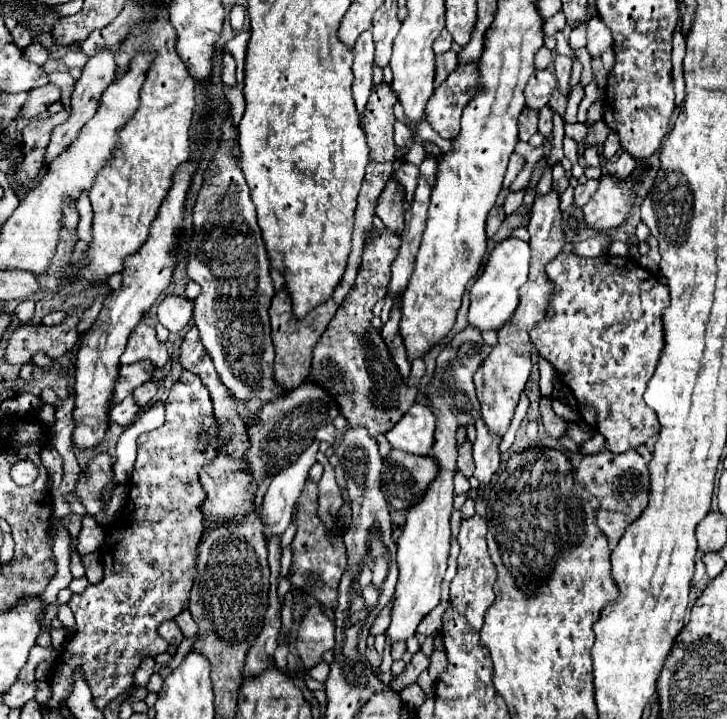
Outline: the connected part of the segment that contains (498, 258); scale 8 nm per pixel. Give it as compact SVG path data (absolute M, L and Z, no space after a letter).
M506 238L496 244L490 252L488 262L484 266L482 276L470 288L470 314L468 322L484 330L500 330L504 322L514 314L520 298L518 288L528 280L528 264L530 264L530 246L518 238Z

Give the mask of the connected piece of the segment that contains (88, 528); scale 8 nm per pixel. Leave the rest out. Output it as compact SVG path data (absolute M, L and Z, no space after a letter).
M84 516L82 530L78 534L78 552L80 556L86 556L90 552L96 552L104 542L104 532L100 524L92 516Z

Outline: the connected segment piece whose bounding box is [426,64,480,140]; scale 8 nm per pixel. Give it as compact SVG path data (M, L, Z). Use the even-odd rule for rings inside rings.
M458 66L440 88L434 90L428 100L426 120L430 126L448 140L454 140L460 132L460 112L472 100L478 90L478 66Z

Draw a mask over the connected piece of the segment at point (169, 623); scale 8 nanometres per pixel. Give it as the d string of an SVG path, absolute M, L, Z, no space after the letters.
M166 620L166 622L160 624L160 636L164 640L168 640L170 644L174 644L174 646L178 646L182 642L182 638L184 638L180 628L178 628L178 624L174 620Z

